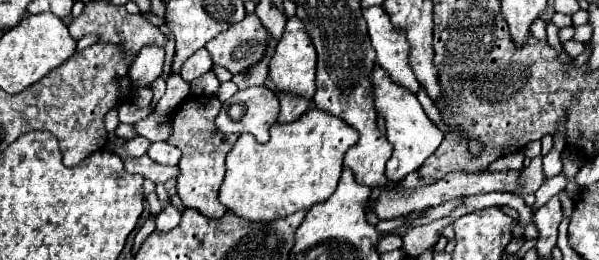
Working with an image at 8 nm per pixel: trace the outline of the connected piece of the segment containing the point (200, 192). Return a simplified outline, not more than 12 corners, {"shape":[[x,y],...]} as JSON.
{"shape":[[216,97],[184,101],[170,145],[182,151],[178,195],[210,219],[236,135],[216,129]]}

